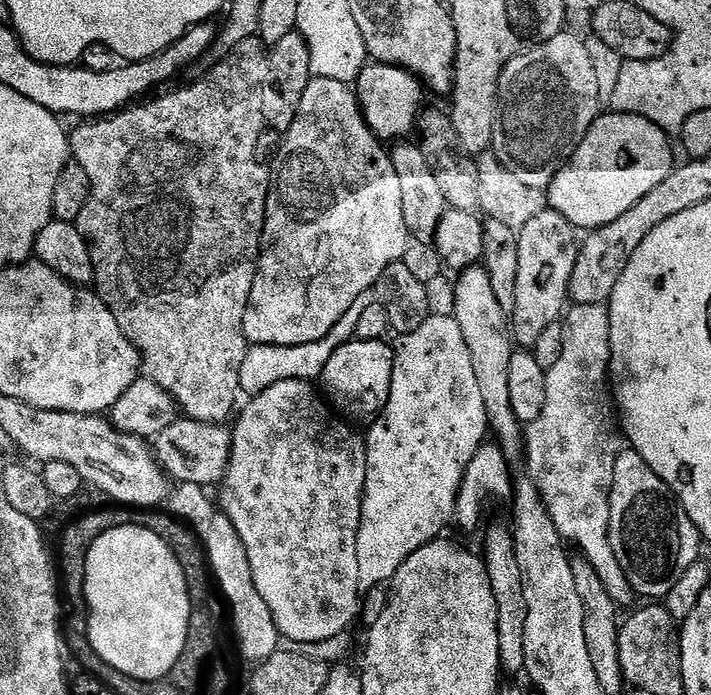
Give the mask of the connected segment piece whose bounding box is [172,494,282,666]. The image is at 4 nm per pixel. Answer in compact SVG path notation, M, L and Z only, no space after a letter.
M180 494L176 498L173 515L194 526L194 531L208 555L208 571L211 579L220 587L224 600L228 603L228 612L232 615L232 628L236 631L236 644L240 647L240 656L249 660L252 666L269 660L275 652L281 651L282 637L274 622L274 614L270 614L270 606L258 594L258 586L254 586L252 567L246 554L246 546L242 538L238 538L238 530L222 510L212 512L212 504L204 496L196 494Z

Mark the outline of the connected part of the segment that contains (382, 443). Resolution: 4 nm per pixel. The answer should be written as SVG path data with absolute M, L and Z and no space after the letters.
M429 315L418 330L403 333L397 340L400 341L394 344L394 378L390 382L390 398L384 411L371 421L369 432L366 432L366 486L355 542L359 586L364 592L378 584L389 583L414 550L437 539L443 533L440 531L448 523L453 523L456 495L462 486L462 478L490 432L486 402L482 402L474 362L470 362L470 350L466 350L466 338L462 338L455 315Z

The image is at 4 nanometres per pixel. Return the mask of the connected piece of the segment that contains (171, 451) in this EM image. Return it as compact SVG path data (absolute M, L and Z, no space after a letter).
M177 418L166 430L154 438L156 460L169 481L180 484L219 485L228 469L228 459L232 453L232 428L224 424L198 422L187 418Z

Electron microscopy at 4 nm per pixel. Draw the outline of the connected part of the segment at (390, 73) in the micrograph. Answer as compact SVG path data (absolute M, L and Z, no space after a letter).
M368 62L354 84L354 91L360 98L360 109L364 111L370 130L384 142L396 142L407 137L404 135L417 127L418 117L426 104L423 83L405 68L391 64Z

